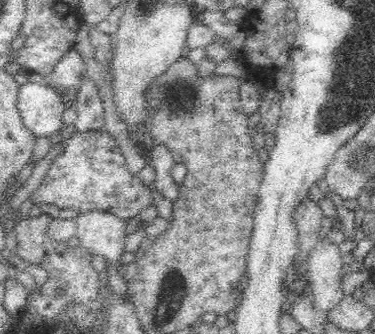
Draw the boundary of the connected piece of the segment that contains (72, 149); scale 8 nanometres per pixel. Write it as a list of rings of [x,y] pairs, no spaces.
[[[106,129],[74,133],[68,141],[64,141],[64,153],[52,161],[46,177],[28,199],[34,205],[50,203],[60,209],[74,207],[78,213],[106,211],[124,221],[140,215],[142,209],[152,203],[150,191],[146,189],[138,173],[132,175],[126,169],[122,149]]]

